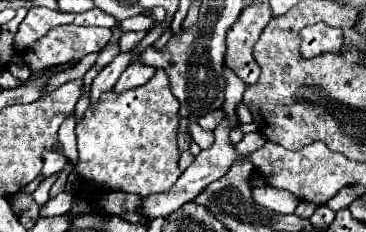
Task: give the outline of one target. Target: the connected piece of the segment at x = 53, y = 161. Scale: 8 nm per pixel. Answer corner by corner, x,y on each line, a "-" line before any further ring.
55,152
55,154
45,154
43,162
45,162
45,166
43,166
43,170
41,170
41,174
43,174
43,176
51,176
51,174
55,174
55,172
63,170
63,166
67,164
65,156
63,156
63,154
59,154
59,152

